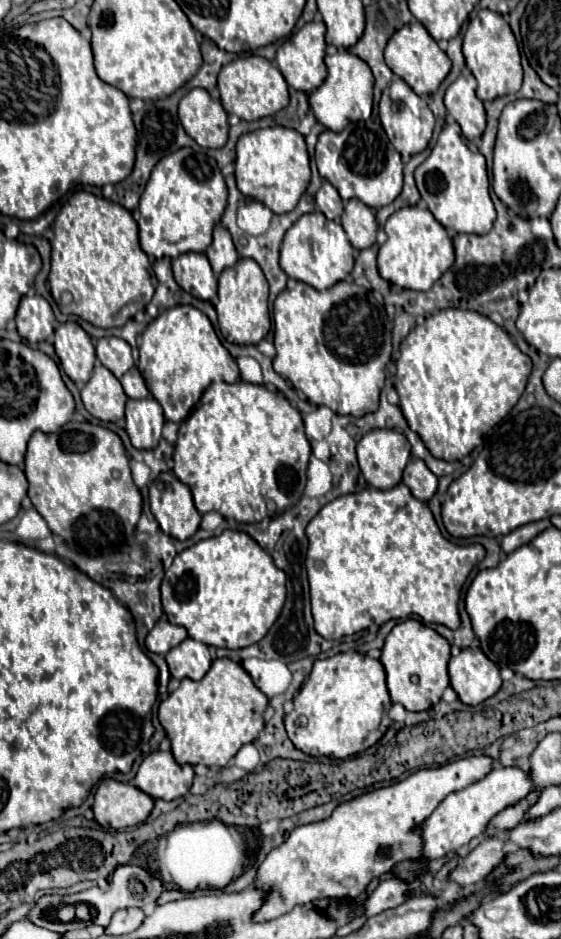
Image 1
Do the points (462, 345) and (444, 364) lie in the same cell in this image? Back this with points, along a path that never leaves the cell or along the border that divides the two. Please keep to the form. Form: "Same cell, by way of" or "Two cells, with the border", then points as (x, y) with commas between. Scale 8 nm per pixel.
Same cell, by way of (441, 363)

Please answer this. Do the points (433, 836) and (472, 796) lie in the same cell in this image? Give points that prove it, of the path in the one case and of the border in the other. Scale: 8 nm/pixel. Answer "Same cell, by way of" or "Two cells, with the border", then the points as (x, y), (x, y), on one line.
Same cell, by way of (438, 828)

